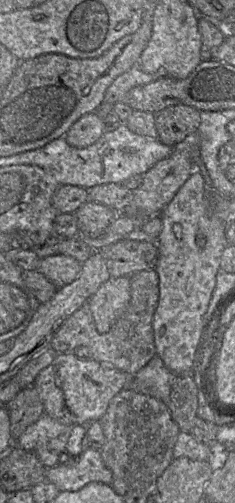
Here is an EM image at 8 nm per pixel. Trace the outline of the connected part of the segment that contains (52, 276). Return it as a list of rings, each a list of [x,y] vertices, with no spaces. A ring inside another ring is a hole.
[[[58,253],[42,258],[38,271],[57,288],[61,288],[72,283],[79,276],[82,264],[71,256]]]

